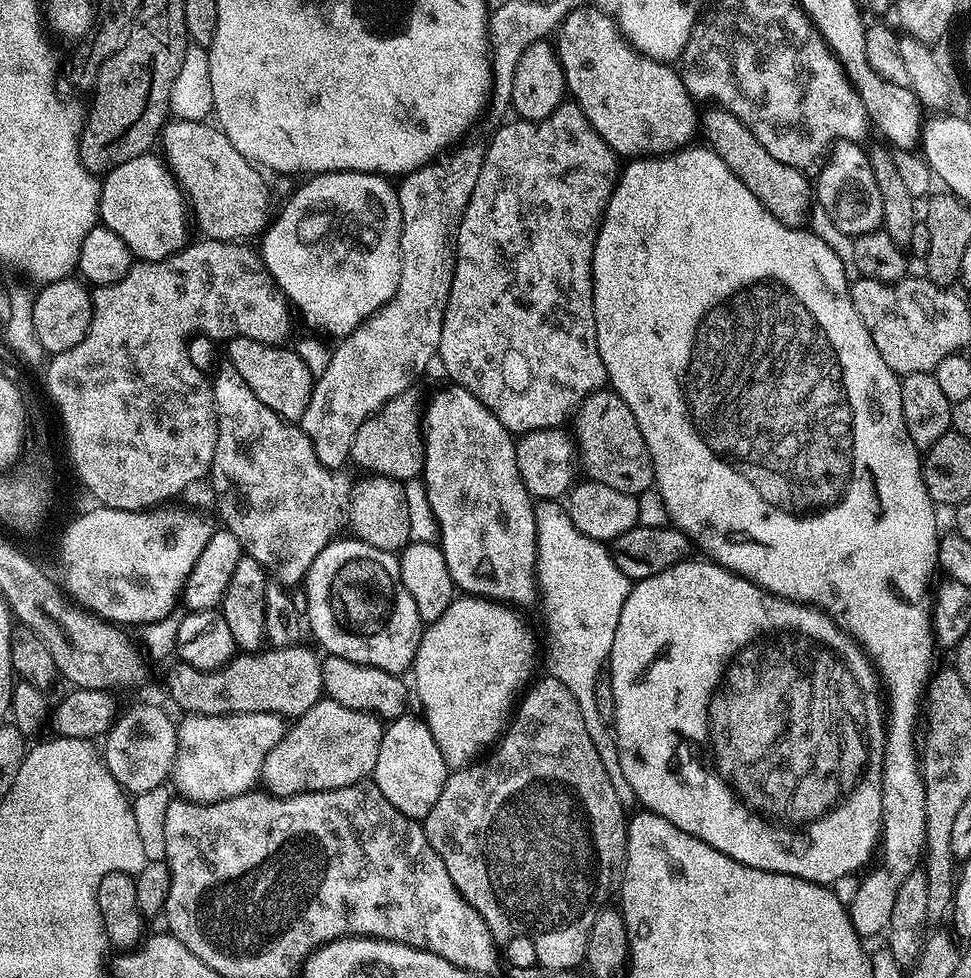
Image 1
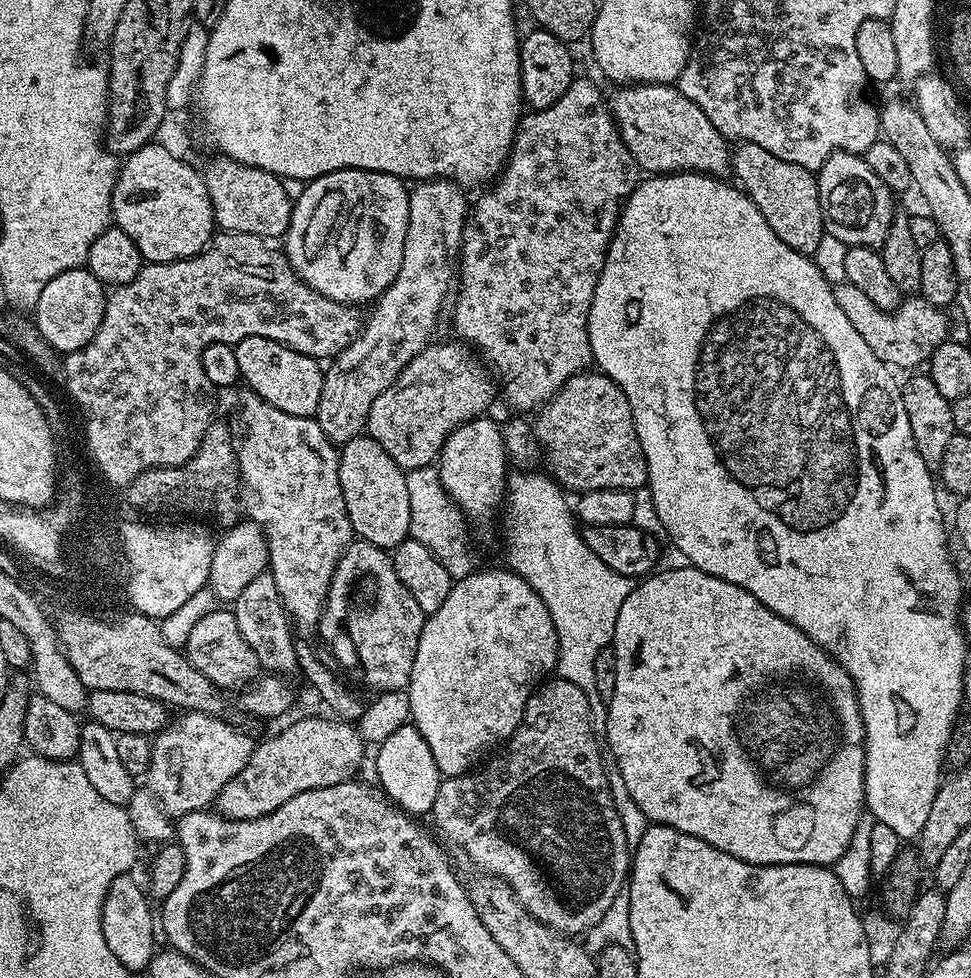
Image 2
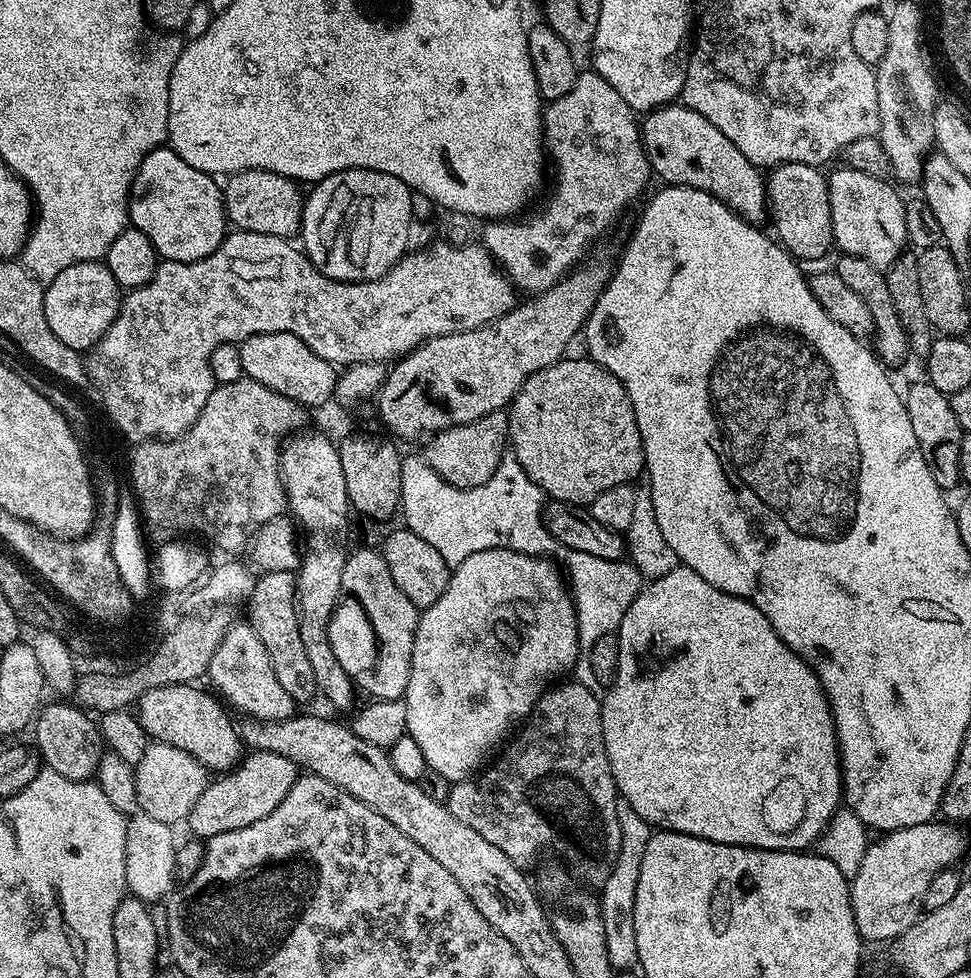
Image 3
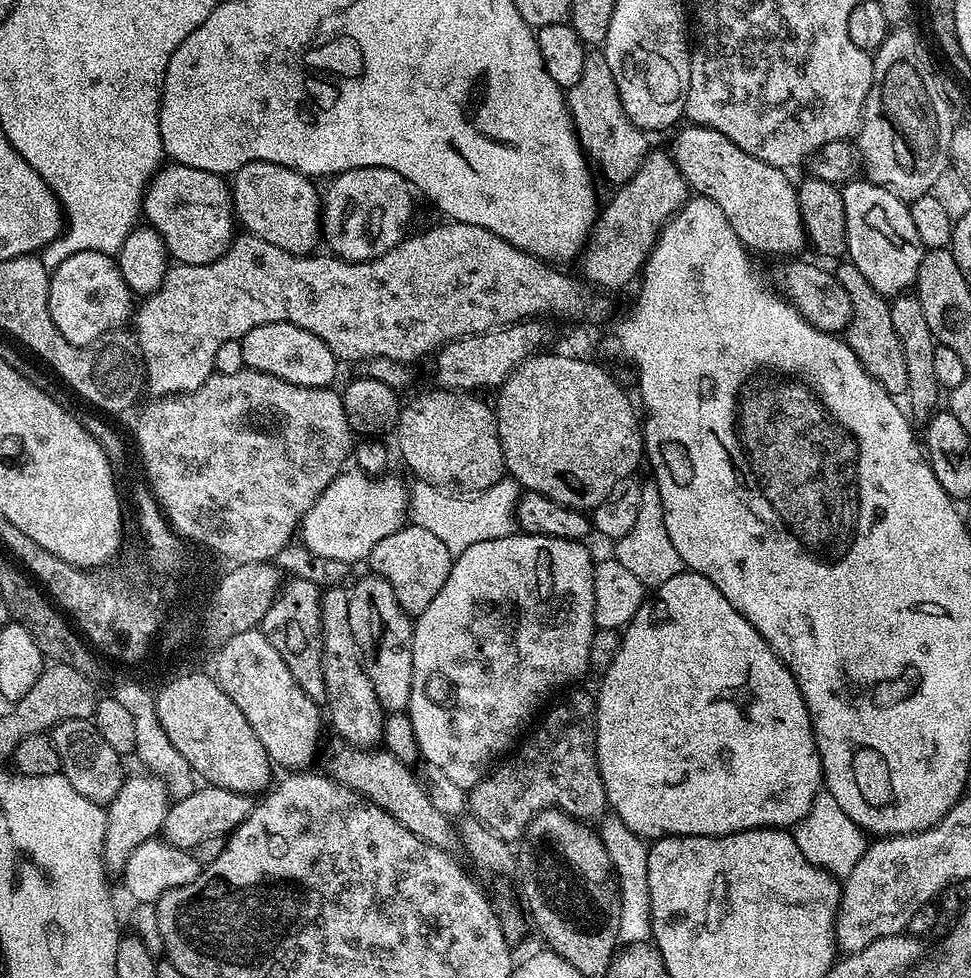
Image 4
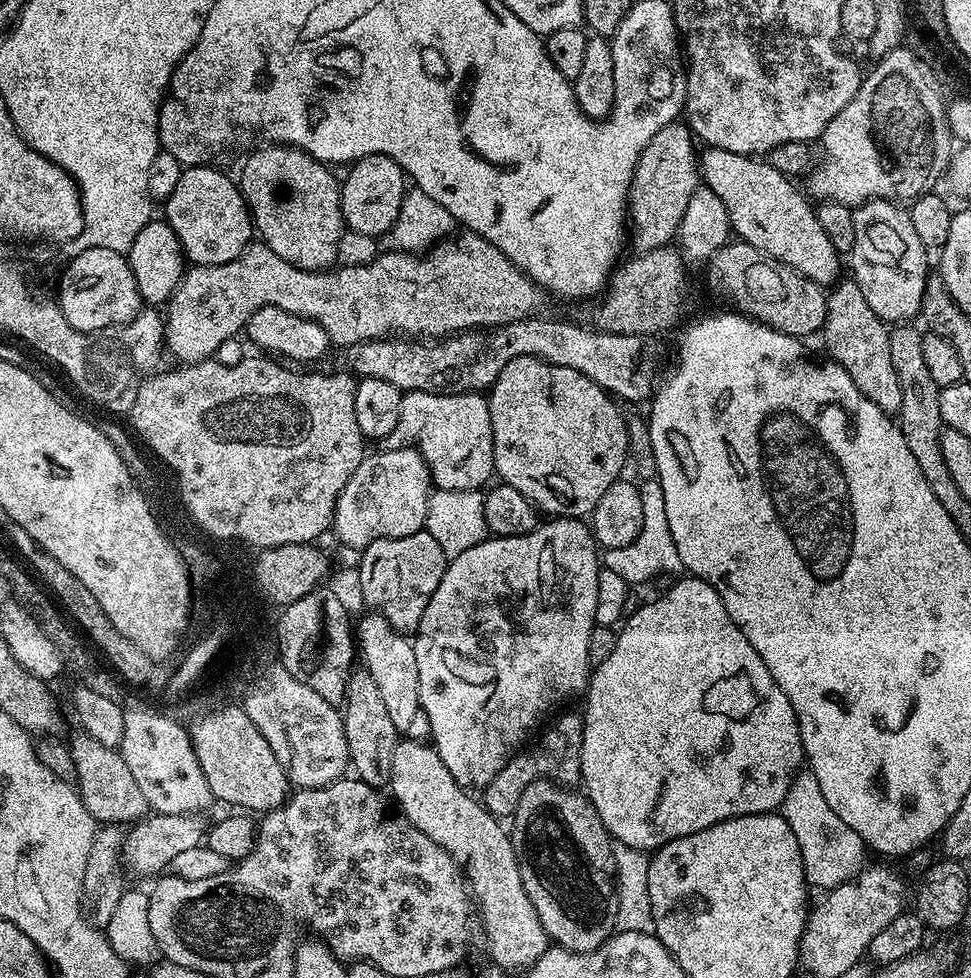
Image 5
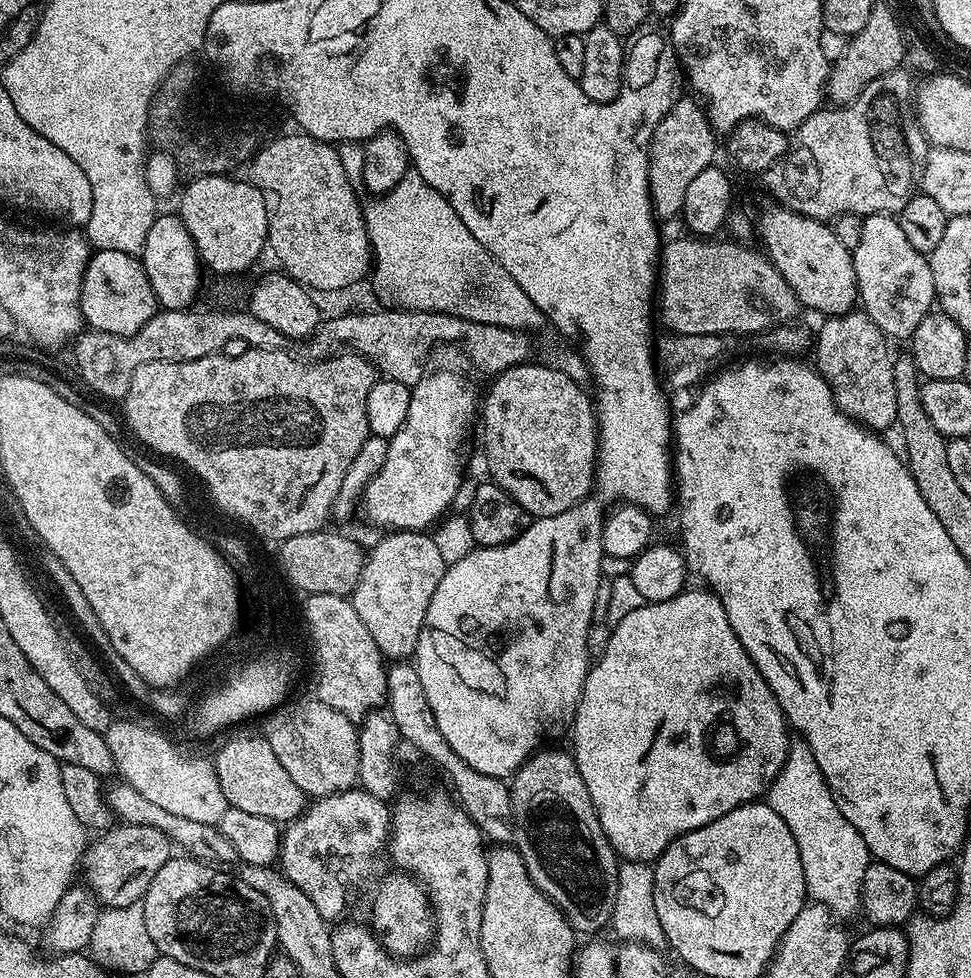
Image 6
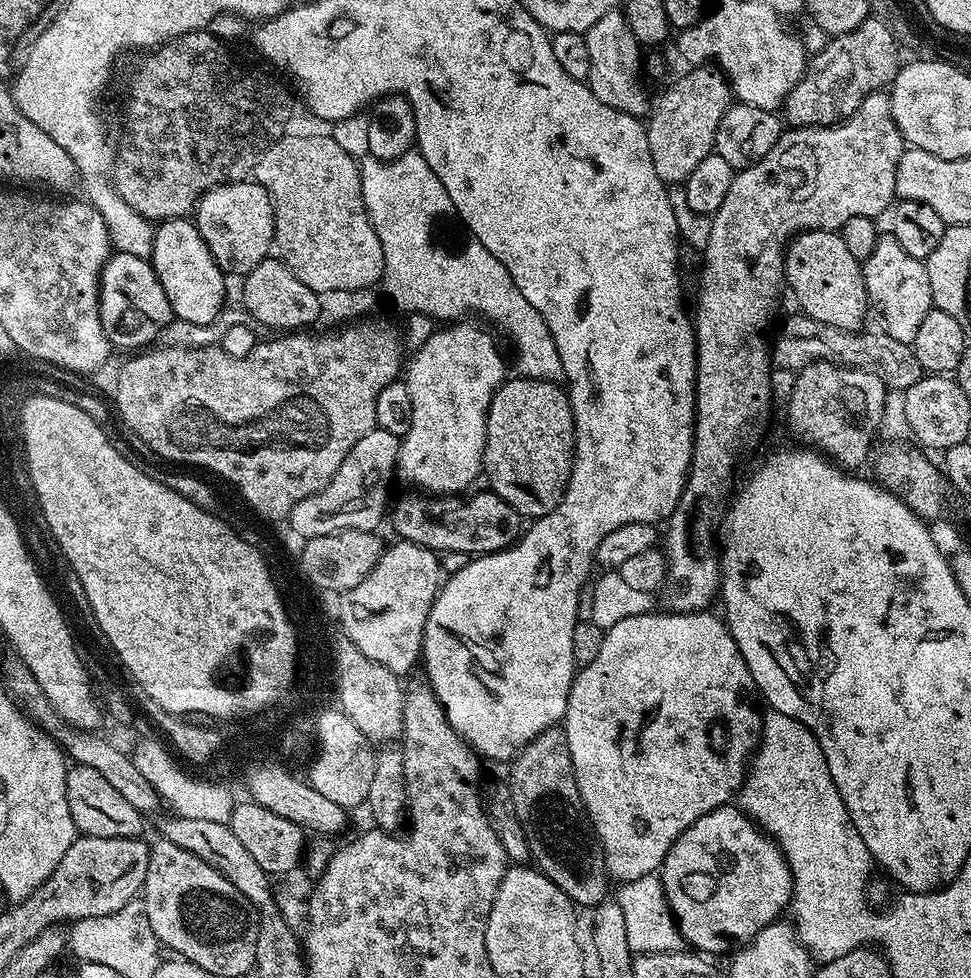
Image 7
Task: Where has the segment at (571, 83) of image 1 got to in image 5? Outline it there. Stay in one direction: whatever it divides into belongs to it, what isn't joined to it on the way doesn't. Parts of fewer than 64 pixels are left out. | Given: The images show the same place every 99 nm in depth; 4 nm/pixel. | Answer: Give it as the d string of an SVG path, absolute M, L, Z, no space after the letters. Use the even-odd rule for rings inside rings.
M721 148L703 149L699 157L703 183L726 206L731 231L741 241L798 270L806 278L821 286L832 286L841 279L841 253L834 250L834 242L826 238L826 230L818 223L816 209L803 191L795 188L789 177L783 176L767 159L734 154Z

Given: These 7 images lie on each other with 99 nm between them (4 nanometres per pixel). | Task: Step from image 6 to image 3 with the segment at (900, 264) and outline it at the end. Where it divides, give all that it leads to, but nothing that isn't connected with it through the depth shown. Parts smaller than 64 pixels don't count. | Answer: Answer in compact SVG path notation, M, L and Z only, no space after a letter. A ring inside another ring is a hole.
M843 166L828 176L828 193L834 226L834 244L845 256L866 258L875 268L887 270L906 251L906 214L904 200L888 180L870 178L862 170Z

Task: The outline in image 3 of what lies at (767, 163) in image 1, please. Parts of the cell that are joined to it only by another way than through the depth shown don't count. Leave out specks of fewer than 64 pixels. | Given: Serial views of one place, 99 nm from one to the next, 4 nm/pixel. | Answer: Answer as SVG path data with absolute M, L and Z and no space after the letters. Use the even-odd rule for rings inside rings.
M777 164L767 173L768 203L770 205L771 223L776 223L774 236L784 245L789 254L797 261L820 260L828 251L834 248L834 226L832 225L832 210L830 194L828 193L828 176L815 164Z

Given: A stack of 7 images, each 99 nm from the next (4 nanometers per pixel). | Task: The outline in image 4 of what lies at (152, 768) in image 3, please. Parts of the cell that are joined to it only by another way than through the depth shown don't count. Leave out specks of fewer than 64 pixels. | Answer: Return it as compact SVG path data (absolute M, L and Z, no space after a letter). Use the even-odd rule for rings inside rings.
M129 775L118 790L112 803L107 805L108 825L104 839L104 867L109 873L123 873L131 852L146 839L155 837L163 829L164 819L170 807L170 795L167 785L159 775Z

